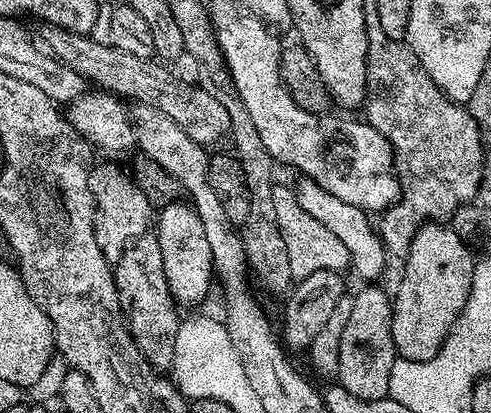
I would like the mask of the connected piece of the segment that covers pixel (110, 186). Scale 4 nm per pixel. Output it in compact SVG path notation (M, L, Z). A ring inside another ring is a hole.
M93 164L88 178L90 179L92 197L96 201L96 238L98 239L98 247L102 251L104 258L109 263L114 263L124 254L128 245L149 232L150 222L154 217L154 206L148 202L144 192L132 182L131 172L124 170L123 173L116 165Z

